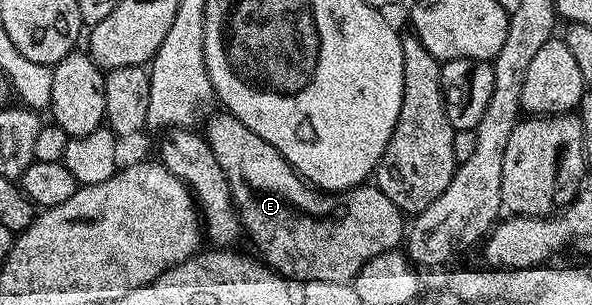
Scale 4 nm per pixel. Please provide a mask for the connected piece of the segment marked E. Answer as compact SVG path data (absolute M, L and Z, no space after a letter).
M220 111L203 128L203 136L215 155L215 163L223 171L232 194L232 204L239 214L240 224L249 232L253 245L258 249L260 260L264 261L274 273L297 283L307 281L347 281L352 282L359 270L375 255L397 249L407 233L407 221L399 207L383 195L376 184L362 183L354 189L337 192L326 191L309 184L294 169L293 165L267 143L259 139L251 127L228 111Z

